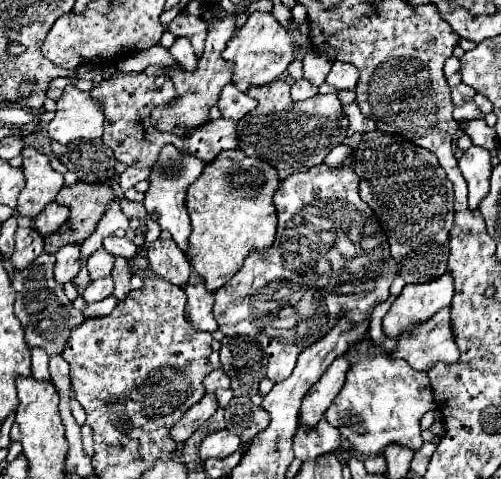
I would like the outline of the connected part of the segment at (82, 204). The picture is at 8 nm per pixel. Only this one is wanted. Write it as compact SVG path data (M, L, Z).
M111 181L105 183L75 183L71 187L63 187L57 195L57 203L67 205L71 209L69 223L75 229L77 239L61 239L61 231L45 237L45 249L47 253L55 253L59 247L67 243L81 243L91 235L91 231L97 227L99 219L105 215L107 207L115 199L115 189Z

